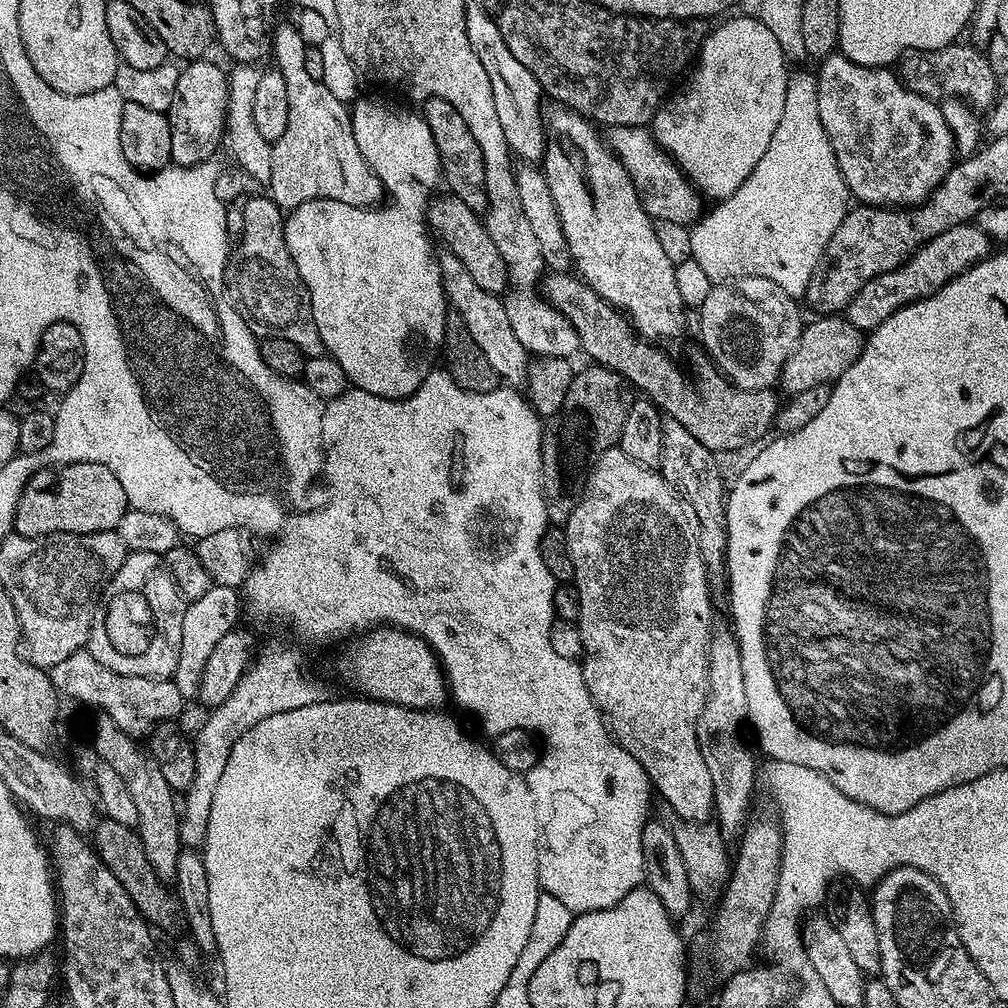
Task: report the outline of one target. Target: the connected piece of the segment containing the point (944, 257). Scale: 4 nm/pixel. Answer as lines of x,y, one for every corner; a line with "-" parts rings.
972,222
959,224
946,230
946,234
938,234
938,238
924,241
924,245
905,264
878,274
878,278
870,278
870,282
866,282
866,286
862,286
862,290
858,290
858,294
848,304
846,319
861,330
878,327
899,308
924,299
931,292
946,286
955,276
962,274
979,260
983,260
990,252
988,244
990,237

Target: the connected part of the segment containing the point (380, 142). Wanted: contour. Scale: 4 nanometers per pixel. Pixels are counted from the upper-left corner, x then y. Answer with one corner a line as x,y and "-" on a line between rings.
360,98
351,105
350,115
353,128
357,130
368,128
369,145
367,144
367,147
369,149
371,149
370,147
416,148
413,152
402,153
401,156
396,152
388,152
385,156
380,156
377,160
374,160
376,177
384,185
387,199
389,201
392,199
392,205
389,208
384,208
385,206
362,208
359,204
333,204
331,202
303,204
287,213
284,221
284,241
286,242
286,250
290,250
290,258
294,258
294,266
298,266
298,274
302,274
302,282
310,294
314,326
318,326
318,334
322,334
325,353
333,356
338,362
338,366
342,366
342,370
346,370
349,385
353,388
361,388
370,394
381,396
387,400
404,400
410,394
414,394
418,390
418,386
422,386
424,379
433,372
435,364
432,363
435,362
436,356
438,360
441,355
444,346
444,333
448,327
450,305
448,299
444,296
439,259
434,255
434,252
432,256
432,244
428,241
430,228
426,223
429,203
437,191
437,189
435,190
436,183
439,185
442,180
438,146
434,146
434,134
430,134
430,126
426,126
423,115
419,111
407,112
404,108
391,108
390,105
379,104
376,100
363,100
363,98

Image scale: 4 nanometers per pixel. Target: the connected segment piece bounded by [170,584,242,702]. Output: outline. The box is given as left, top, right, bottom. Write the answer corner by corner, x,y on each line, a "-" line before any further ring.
213,584
202,598
191,601
185,607
182,618
182,650
178,650
178,666
171,676
171,680
178,686
178,694
184,696
185,701
197,699
202,682
202,670
206,670
206,662
214,651
214,646
226,638
226,634
237,627
236,619
240,616
242,596
237,589
221,584

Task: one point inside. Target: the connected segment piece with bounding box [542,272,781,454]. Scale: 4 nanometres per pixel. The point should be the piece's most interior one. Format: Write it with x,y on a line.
723,417

